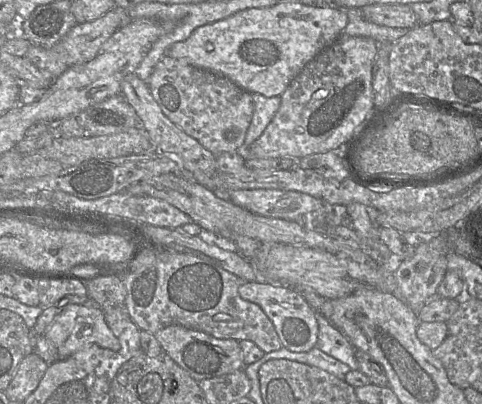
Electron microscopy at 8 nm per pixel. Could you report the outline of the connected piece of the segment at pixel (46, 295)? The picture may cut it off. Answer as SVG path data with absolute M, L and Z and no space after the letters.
M36 279L40 306L51 306L67 295L76 295L89 299L86 283L77 279Z

